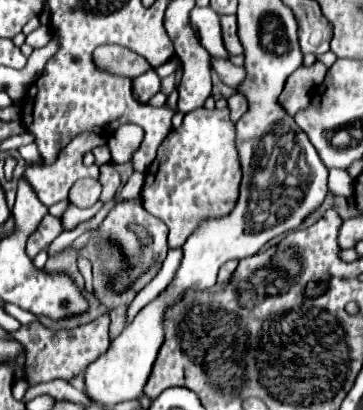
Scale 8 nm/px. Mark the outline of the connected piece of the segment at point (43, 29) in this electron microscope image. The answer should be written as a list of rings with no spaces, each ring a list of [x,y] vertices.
[[[42,24],[38,30],[34,30],[32,34],[26,36],[26,44],[30,44],[32,48],[42,48],[50,42],[50,38],[52,38],[52,30]]]

